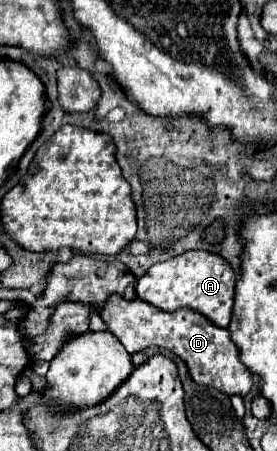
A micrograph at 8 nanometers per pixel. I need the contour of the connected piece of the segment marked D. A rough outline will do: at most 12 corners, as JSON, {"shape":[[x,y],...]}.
{"shape":[[109,296],[107,330],[133,354],[167,348],[197,384],[245,396],[253,374],[225,328]]}

